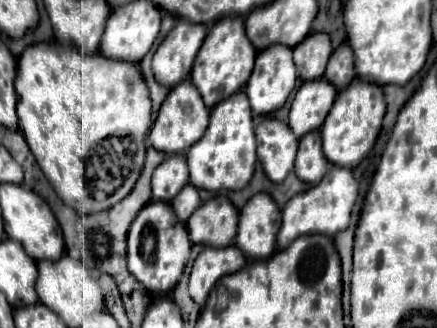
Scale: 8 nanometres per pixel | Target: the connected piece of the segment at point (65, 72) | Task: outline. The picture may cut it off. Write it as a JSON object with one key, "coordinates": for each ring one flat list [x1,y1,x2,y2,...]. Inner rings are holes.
{"coordinates":[[58,42,34,44,28,46,18,60,16,94,20,130,40,170,64,204,78,214,94,214,112,208,130,194,144,164,144,140,152,124,152,102,138,64,110,60,102,54,82,56,78,50,60,46],[110,136,134,140,138,146,134,168,114,196,94,200,90,188,86,188,86,160,90,152]]}

